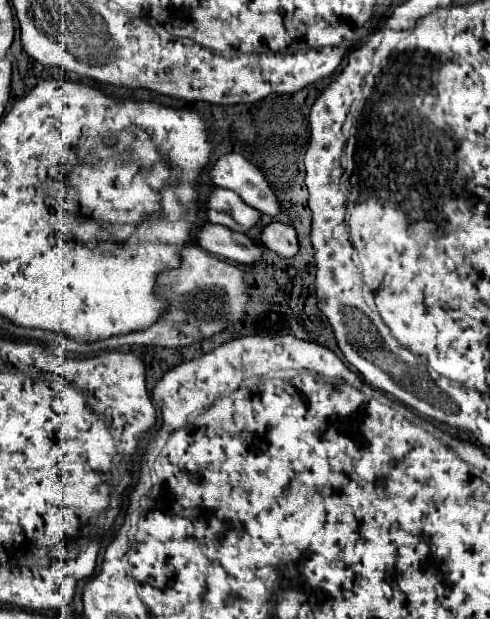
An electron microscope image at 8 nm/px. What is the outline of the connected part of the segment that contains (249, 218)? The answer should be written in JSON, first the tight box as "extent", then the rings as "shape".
{"extent":[205,188,261,232],"shape":[[[213,188],[207,200],[205,216],[213,224],[223,224],[235,232],[249,232],[261,222],[261,214],[249,208],[235,192]]]}

